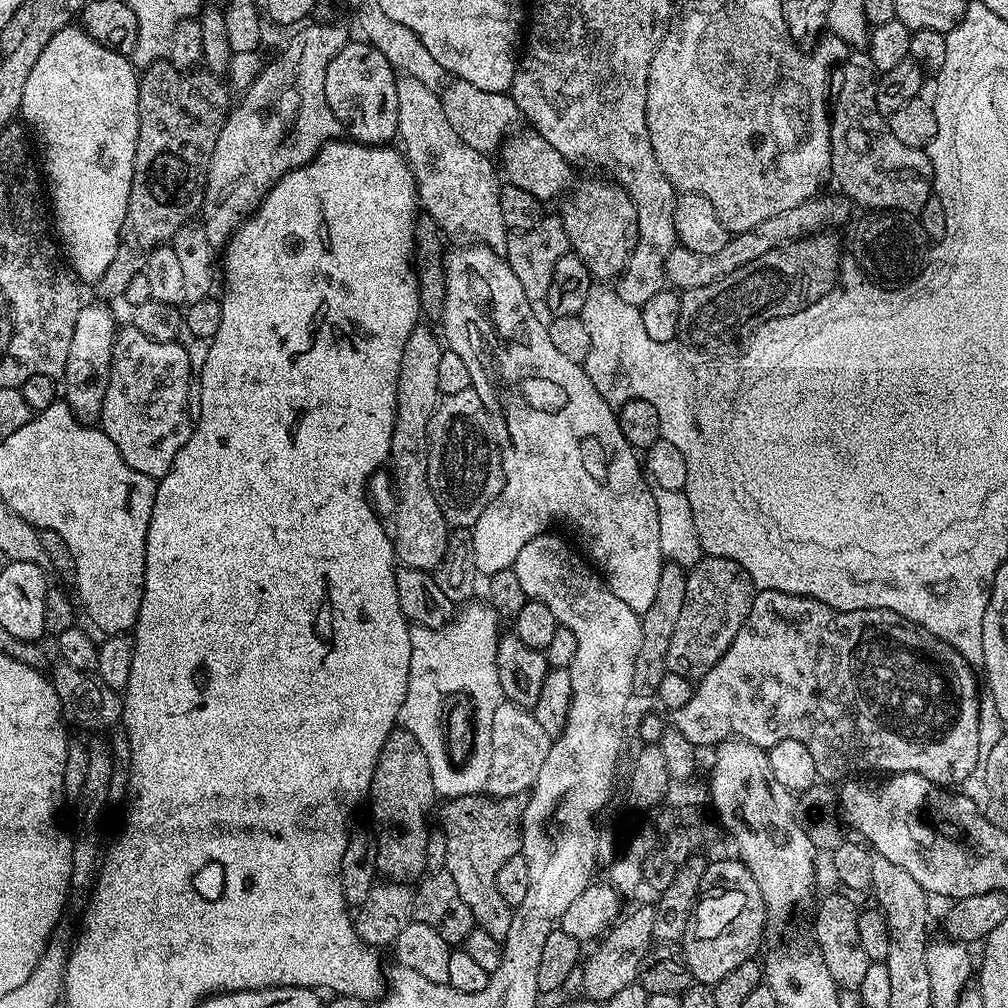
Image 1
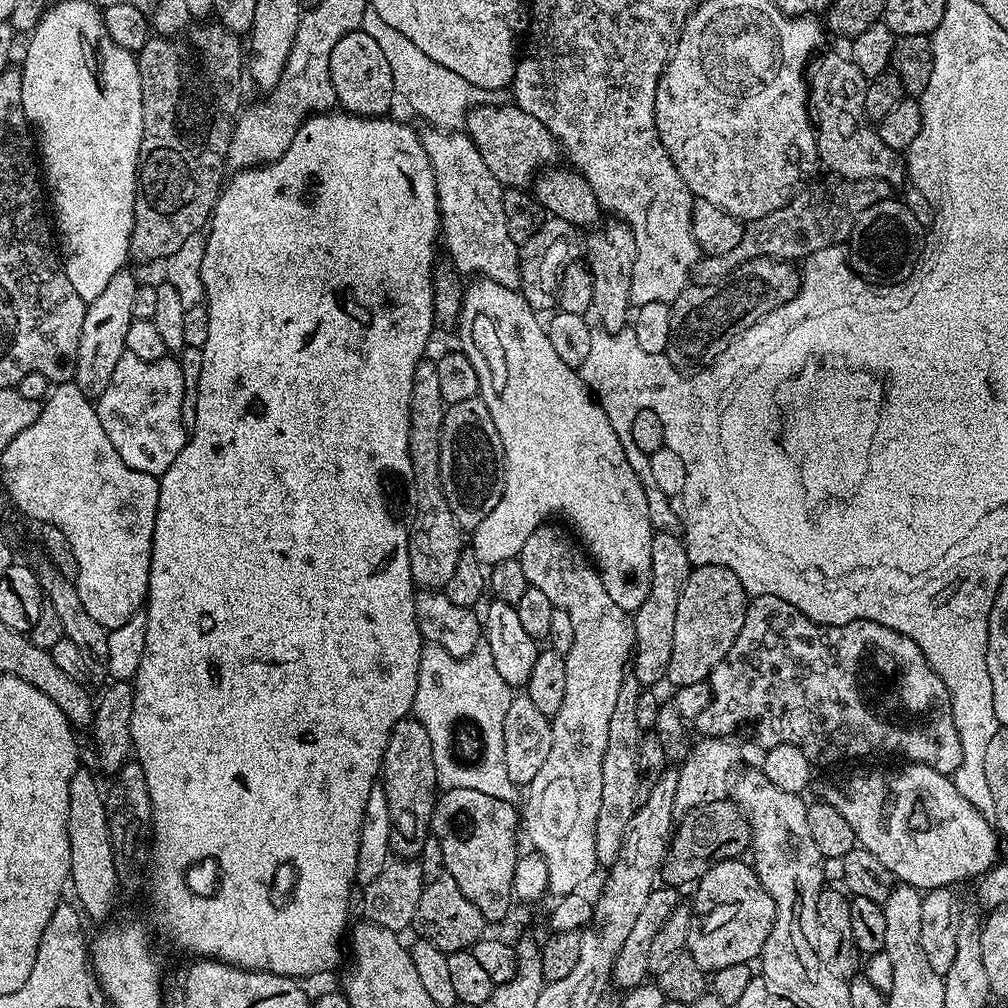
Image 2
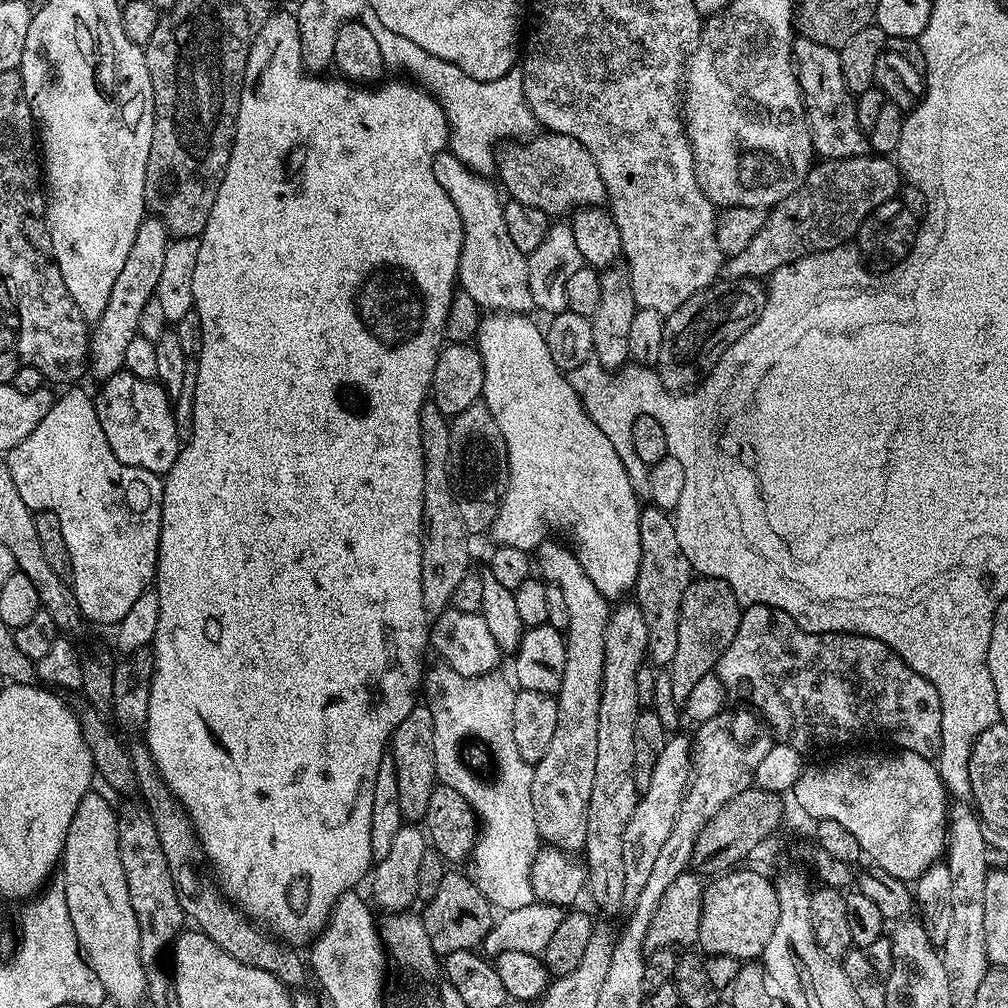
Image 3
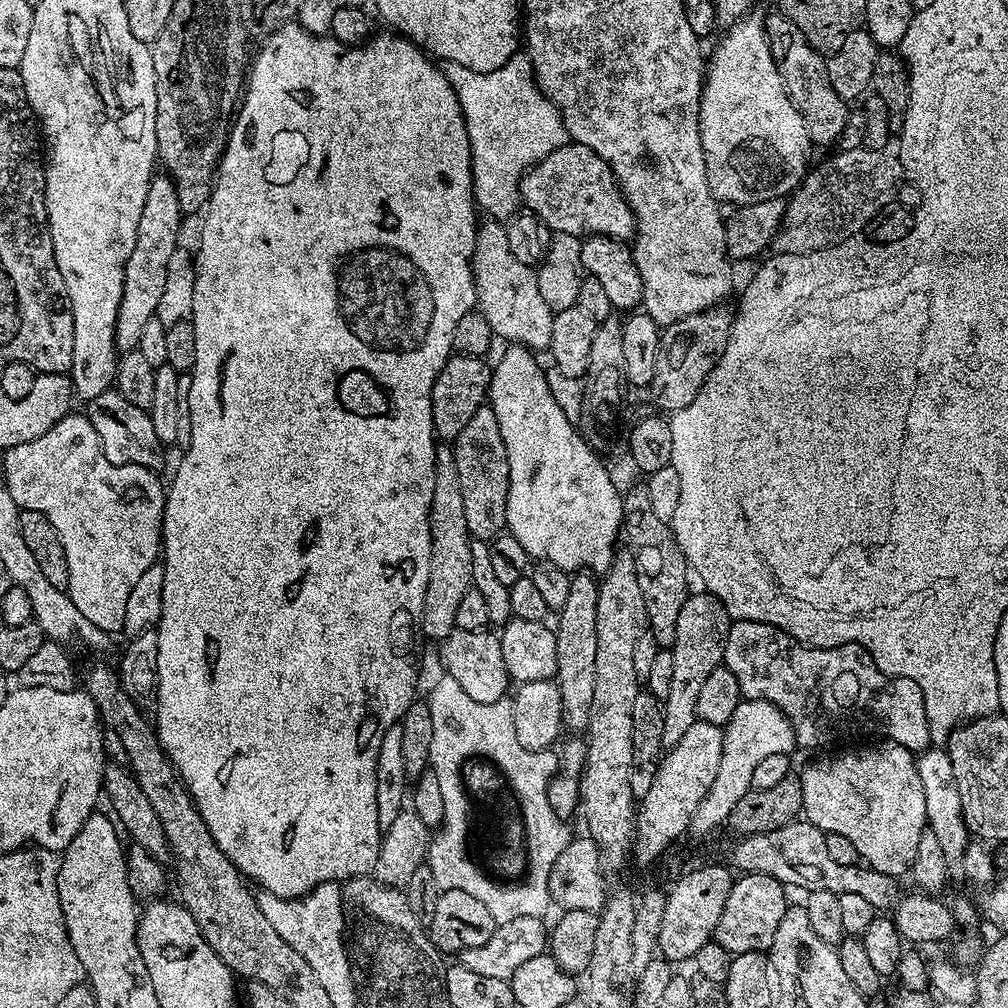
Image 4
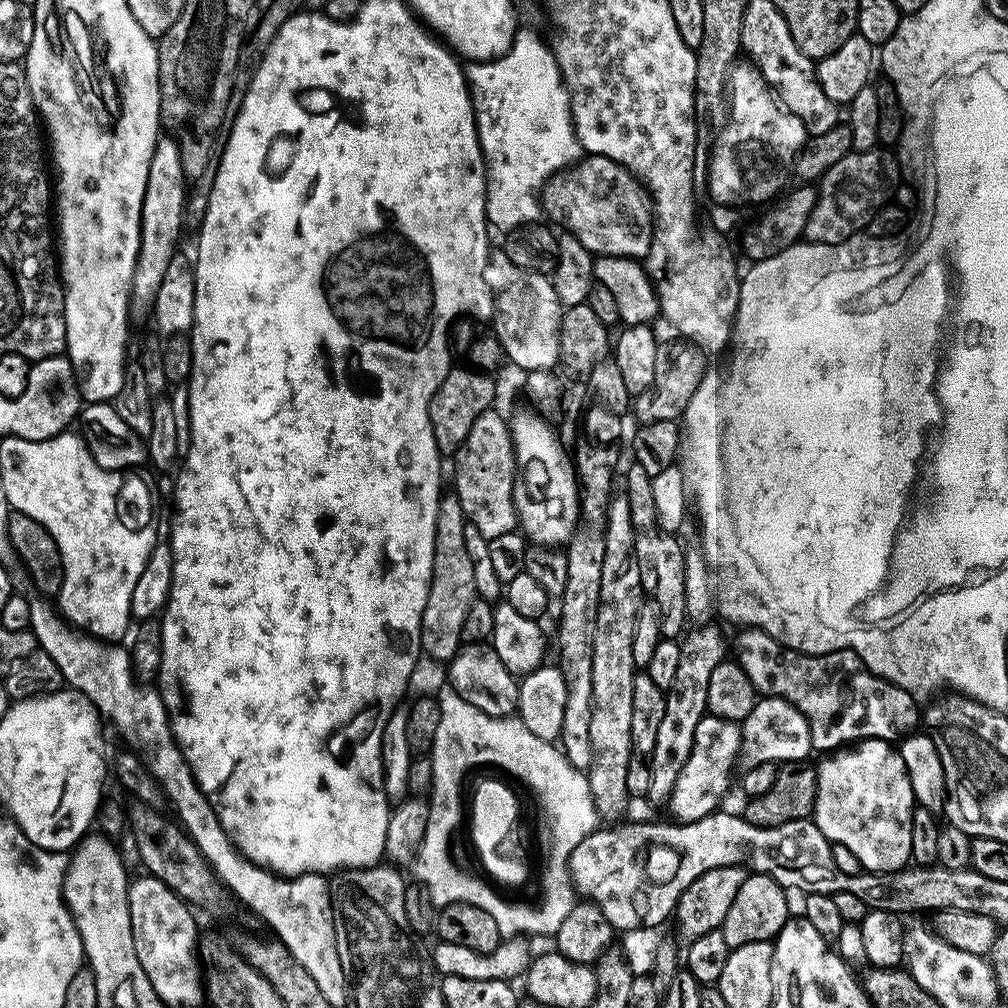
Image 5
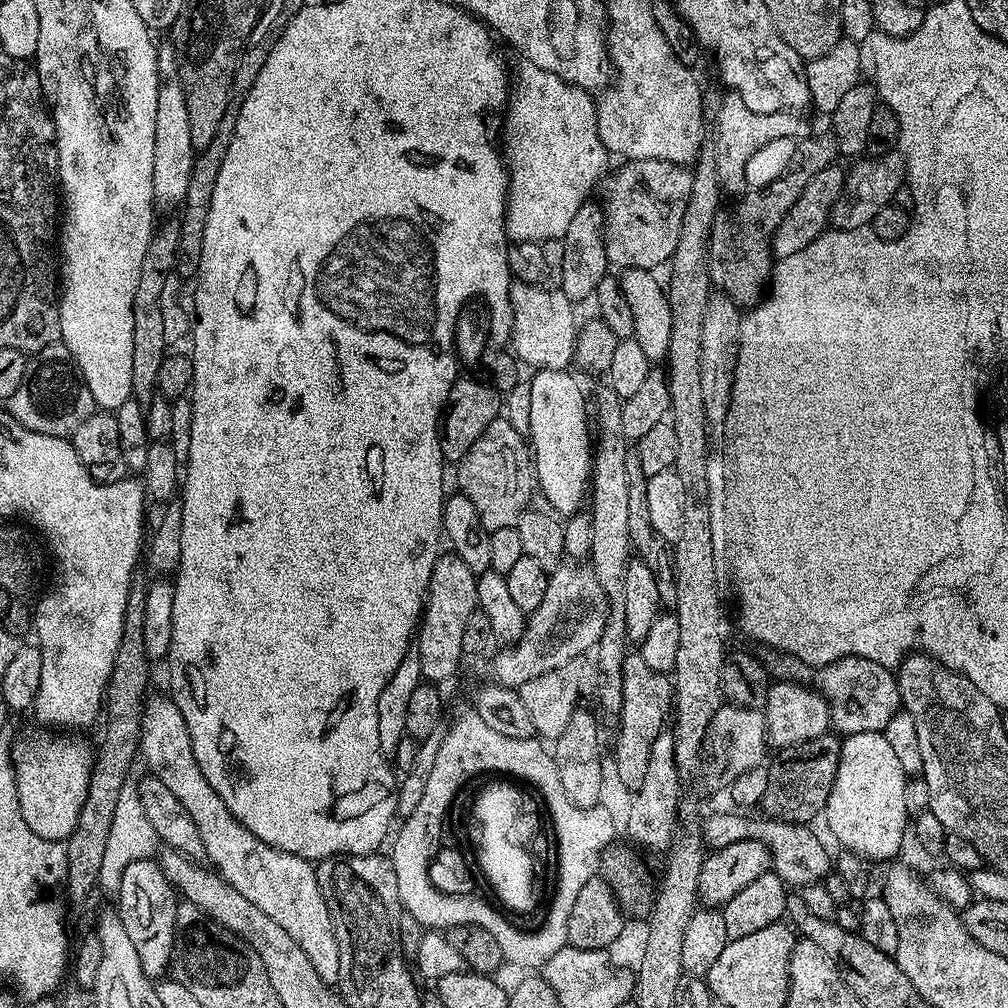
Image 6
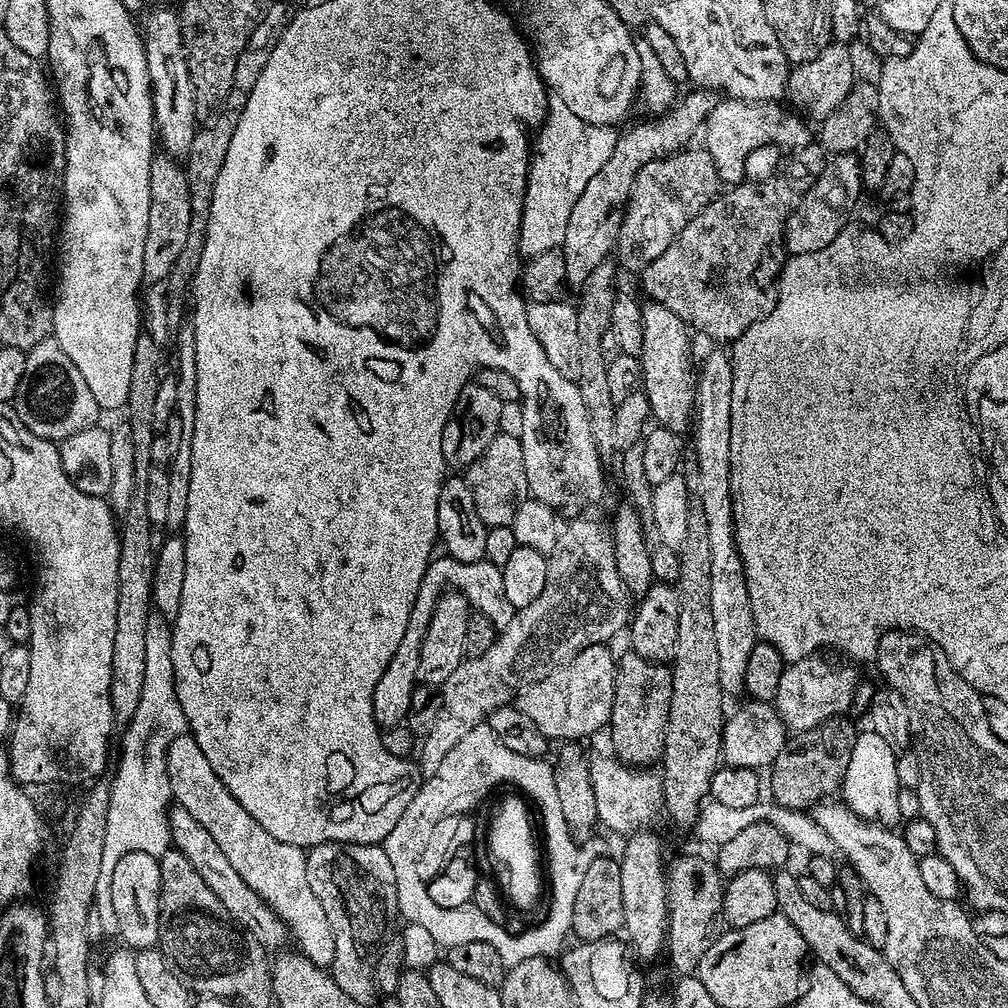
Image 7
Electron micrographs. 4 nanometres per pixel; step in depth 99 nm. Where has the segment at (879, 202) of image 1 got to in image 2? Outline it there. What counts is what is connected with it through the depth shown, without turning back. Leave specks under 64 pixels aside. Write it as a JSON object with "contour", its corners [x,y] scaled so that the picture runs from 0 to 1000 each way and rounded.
{"contour":[[[817,52],[807,55],[800,68],[802,85],[802,113],[806,117],[806,126],[810,128],[810,154],[813,162],[822,167],[826,176],[835,179],[897,179],[899,163],[894,152],[888,151],[879,141],[875,141],[872,130],[857,111],[862,76],[851,69],[844,55],[832,56],[829,52]]]}

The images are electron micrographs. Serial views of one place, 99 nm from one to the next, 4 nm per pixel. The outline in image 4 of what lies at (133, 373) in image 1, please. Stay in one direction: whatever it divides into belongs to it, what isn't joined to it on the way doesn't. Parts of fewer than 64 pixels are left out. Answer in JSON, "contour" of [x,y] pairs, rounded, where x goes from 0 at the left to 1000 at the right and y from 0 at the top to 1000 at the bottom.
{"contour":[[[108,387],[86,398],[85,405],[87,418],[91,420],[93,427],[97,427],[101,446],[109,458],[159,466],[163,460],[165,444],[153,429],[153,419],[144,406],[133,403],[133,399],[127,399],[123,392],[114,387]]]}

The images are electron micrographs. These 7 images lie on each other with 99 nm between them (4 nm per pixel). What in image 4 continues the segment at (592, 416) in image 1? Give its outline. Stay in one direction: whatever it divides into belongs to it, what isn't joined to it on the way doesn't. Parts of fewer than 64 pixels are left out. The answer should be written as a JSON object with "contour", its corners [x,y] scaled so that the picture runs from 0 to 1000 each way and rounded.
{"contour":[[[515,343],[501,344],[500,354],[488,365],[488,382],[484,384],[484,397],[486,404],[494,415],[494,427],[498,427],[498,438],[502,438],[502,450],[506,458],[506,482],[504,483],[504,497],[502,498],[502,514],[504,515],[503,527],[518,540],[518,545],[529,557],[541,556],[550,558],[550,562],[558,562],[565,569],[570,569],[576,565],[582,565],[588,569],[598,569],[602,567],[607,560],[607,554],[613,547],[611,535],[616,535],[617,521],[619,519],[619,493],[616,485],[611,485],[611,480],[607,477],[607,472],[603,469],[601,461],[595,457],[596,449],[588,444],[574,427],[572,427],[563,417],[564,410],[552,398],[553,390],[550,388],[546,377],[540,374],[540,369],[536,366],[536,361],[531,357],[529,346],[517,345]]]}

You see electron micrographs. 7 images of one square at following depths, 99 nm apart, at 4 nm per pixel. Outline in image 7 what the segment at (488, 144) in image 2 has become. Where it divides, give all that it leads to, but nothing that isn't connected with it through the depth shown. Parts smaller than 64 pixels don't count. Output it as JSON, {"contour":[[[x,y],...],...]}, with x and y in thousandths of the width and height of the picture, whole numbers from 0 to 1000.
{"contour":[[[683,145],[657,159],[646,159],[633,169],[609,247],[610,253],[615,253],[616,263],[637,268],[649,260],[649,256],[660,250],[661,244],[681,228],[683,221],[714,193],[716,182],[712,165],[698,145],[690,146]]]}

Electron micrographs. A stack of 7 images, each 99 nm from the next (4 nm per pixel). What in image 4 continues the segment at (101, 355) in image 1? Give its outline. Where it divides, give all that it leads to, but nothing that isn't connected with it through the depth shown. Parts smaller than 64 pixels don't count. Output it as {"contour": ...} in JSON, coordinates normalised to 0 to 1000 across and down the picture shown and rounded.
{"contour":[[[165,173],[152,174],[147,183],[145,200],[141,200],[141,216],[137,216],[133,248],[129,248],[123,269],[121,300],[117,304],[117,315],[113,323],[115,344],[119,349],[134,349],[138,346],[141,323],[145,323],[148,315],[155,313],[169,256],[180,241],[179,217],[181,211],[173,181]]]}

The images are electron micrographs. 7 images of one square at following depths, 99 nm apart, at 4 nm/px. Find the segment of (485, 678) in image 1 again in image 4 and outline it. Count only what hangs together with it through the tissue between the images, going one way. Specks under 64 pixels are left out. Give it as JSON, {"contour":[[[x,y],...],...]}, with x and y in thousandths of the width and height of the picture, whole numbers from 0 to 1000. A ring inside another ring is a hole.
{"contour":[[[438,670],[438,675],[423,690],[427,700],[427,712],[431,716],[431,732],[427,736],[427,765],[435,772],[435,784],[440,797],[438,816],[432,826],[433,838],[426,840],[423,856],[430,861],[434,879],[439,883],[453,881],[479,895],[482,903],[491,911],[493,918],[506,915],[519,909],[541,908],[543,901],[549,900],[546,887],[546,863],[554,847],[558,847],[563,838],[565,826],[559,813],[544,795],[544,777],[554,766],[554,750],[551,745],[527,746],[514,736],[510,728],[508,695],[501,692],[494,696],[472,696],[450,677],[446,670]],[[464,766],[464,774],[472,774],[482,780],[490,792],[499,792],[506,797],[506,810],[514,817],[516,825],[516,843],[526,843],[528,849],[528,869],[520,879],[498,881],[482,875],[476,865],[466,859],[460,851],[460,827],[462,827],[462,802],[470,802],[464,794],[464,776],[462,776],[462,796],[457,789],[456,776]]]}

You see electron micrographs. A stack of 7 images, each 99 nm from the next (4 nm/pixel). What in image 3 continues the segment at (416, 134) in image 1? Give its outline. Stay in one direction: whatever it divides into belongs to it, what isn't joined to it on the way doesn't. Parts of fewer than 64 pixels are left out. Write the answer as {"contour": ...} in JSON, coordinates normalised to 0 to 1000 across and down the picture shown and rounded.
{"contour":[[[447,150],[436,151],[429,162],[431,177],[435,177],[435,185],[446,192],[446,200],[450,200],[450,208],[454,208],[454,216],[458,216],[460,239],[456,249],[456,273],[454,282],[460,287],[477,308],[490,310],[514,310],[524,312],[529,309],[530,303],[526,296],[526,272],[524,271],[524,256],[522,251],[510,244],[506,231],[502,229],[501,199],[496,198],[498,190],[485,176],[476,175],[459,163]]]}

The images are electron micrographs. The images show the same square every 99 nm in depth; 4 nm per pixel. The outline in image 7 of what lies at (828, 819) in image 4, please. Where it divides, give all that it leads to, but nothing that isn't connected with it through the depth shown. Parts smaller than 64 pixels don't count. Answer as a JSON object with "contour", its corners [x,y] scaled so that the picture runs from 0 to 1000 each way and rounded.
{"contour":[[[854,725],[847,736],[847,748],[843,748],[843,760],[839,760],[839,772],[835,779],[835,794],[847,808],[868,817],[888,818],[894,813],[891,790],[894,783],[891,776],[889,752],[891,746],[879,738],[878,733],[867,725]]]}

